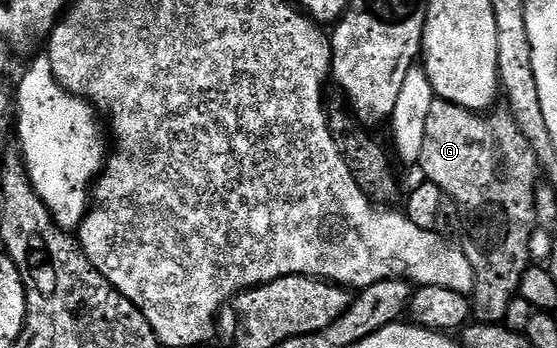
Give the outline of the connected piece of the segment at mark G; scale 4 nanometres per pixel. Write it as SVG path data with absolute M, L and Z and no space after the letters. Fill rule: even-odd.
M437 99L429 107L425 147L421 147L417 162L418 168L423 168L422 176L441 187L465 218L465 233L467 229L472 243L479 248L466 250L475 276L475 288L469 294L471 311L475 321L494 325L505 319L506 308L518 294L521 275L533 261L531 236L537 233L535 190L541 181L537 155L521 135L515 118L510 112L502 112L492 112L491 121L486 121L483 113L472 113Z

